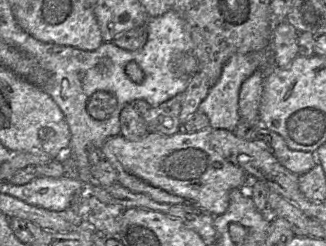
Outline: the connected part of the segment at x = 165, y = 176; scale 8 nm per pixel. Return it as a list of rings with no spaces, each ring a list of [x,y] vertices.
[[[212,127],[195,133],[184,130],[173,135],[151,132],[139,140],[128,140],[121,134],[108,138],[101,151],[103,158],[108,160],[118,174],[118,183],[134,193],[143,193],[159,203],[189,204],[218,216],[227,211],[230,204],[230,192],[235,188],[246,189],[251,180],[239,166],[231,163],[210,144],[209,136]]]

